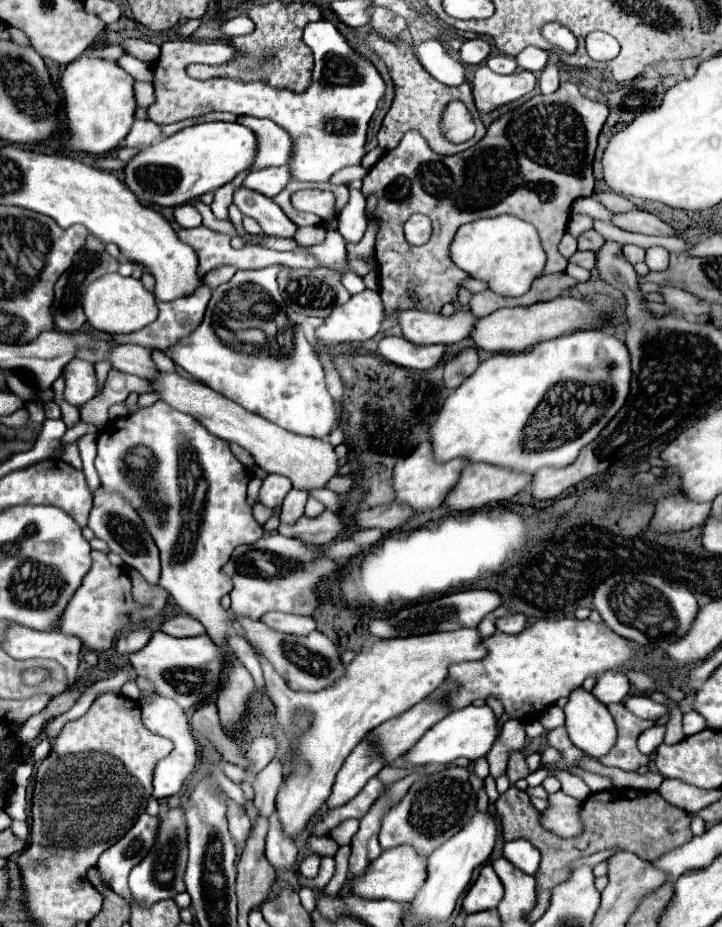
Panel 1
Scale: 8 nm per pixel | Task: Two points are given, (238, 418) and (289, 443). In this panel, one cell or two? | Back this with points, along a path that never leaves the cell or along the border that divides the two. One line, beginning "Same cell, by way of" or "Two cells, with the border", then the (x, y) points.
Same cell, by way of (264, 434)

